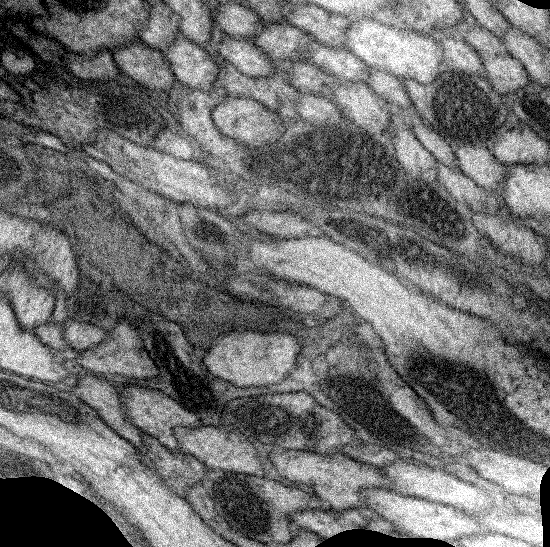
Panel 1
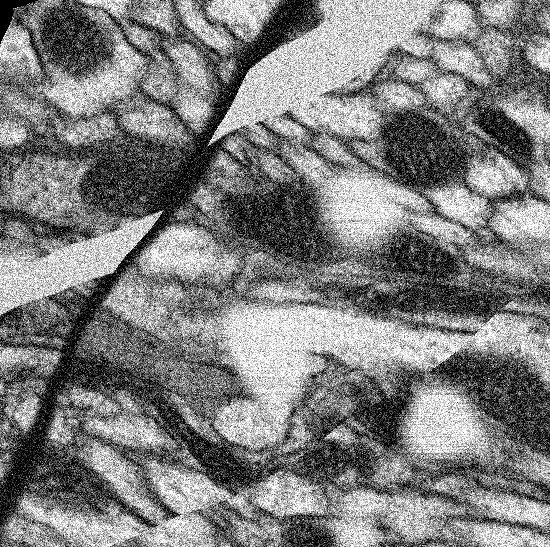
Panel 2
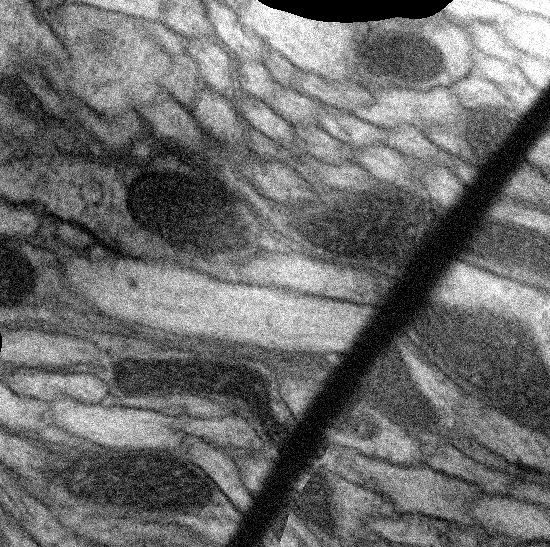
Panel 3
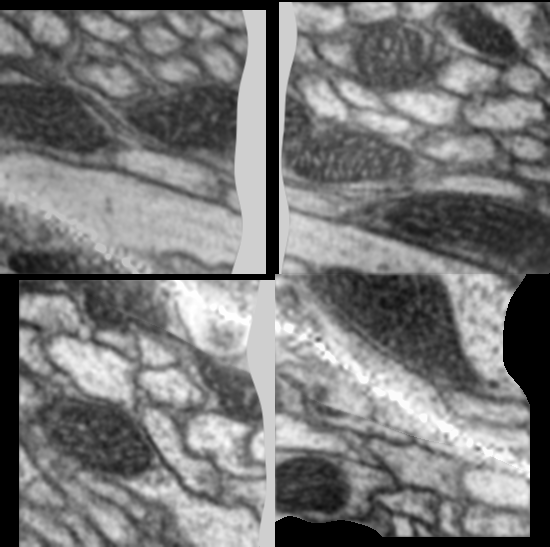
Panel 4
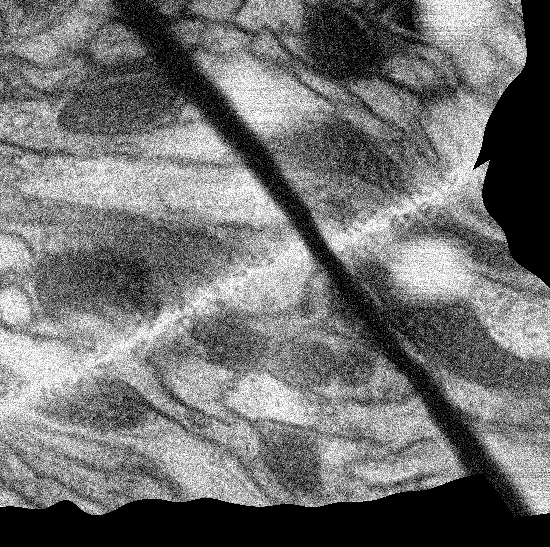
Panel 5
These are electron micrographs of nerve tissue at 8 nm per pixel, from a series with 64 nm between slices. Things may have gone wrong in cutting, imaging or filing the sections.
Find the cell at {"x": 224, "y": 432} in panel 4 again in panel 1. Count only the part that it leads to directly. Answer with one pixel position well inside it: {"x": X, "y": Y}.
{"x": 153, "y": 413}

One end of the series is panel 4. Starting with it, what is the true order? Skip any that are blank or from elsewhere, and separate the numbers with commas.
4, 3, 5, 2, 1

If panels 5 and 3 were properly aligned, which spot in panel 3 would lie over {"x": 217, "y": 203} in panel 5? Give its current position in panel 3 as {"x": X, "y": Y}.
{"x": 327, "y": 331}

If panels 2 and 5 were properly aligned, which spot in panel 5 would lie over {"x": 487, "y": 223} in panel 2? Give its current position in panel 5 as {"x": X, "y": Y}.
{"x": 427, "y": 135}

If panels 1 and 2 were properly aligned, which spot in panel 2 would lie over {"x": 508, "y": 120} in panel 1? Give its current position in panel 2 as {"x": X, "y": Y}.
{"x": 476, "y": 148}

